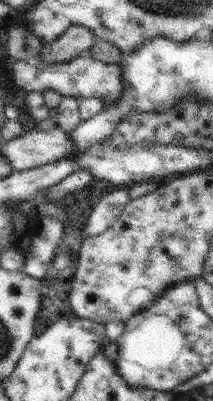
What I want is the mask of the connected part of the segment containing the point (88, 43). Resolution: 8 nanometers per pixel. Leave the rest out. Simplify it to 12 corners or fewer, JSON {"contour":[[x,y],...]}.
{"contour":[[70,26],[41,49],[42,62],[71,62],[91,51],[95,35]]}

